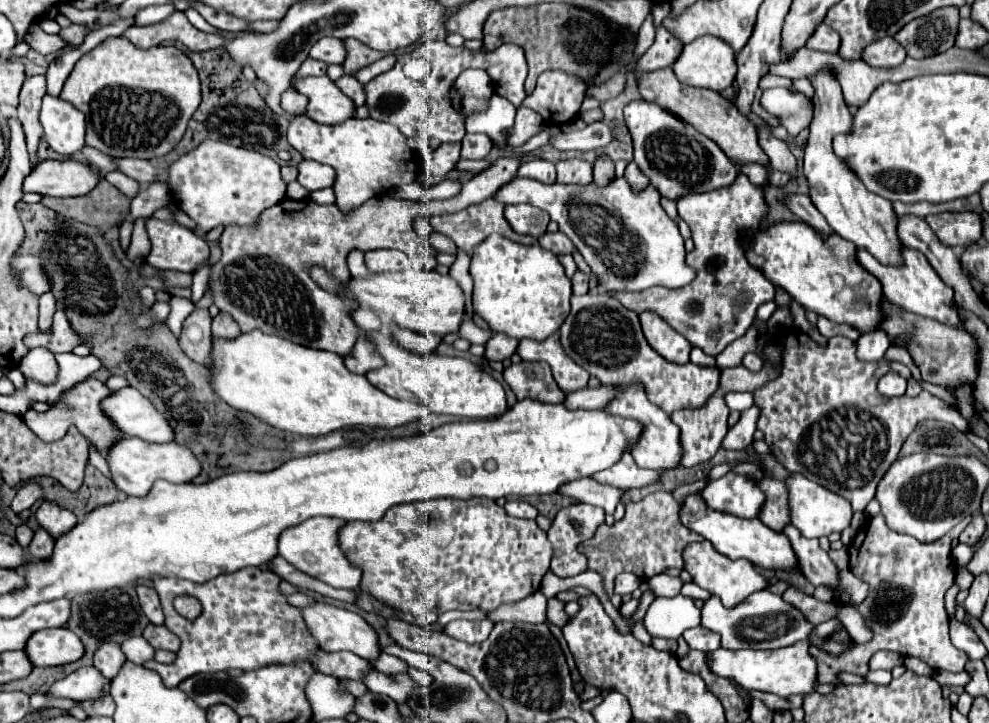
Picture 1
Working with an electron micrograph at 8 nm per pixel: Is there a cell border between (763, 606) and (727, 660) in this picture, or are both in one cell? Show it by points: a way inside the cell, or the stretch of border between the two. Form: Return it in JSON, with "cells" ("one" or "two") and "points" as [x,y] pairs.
{"cells":"two","points":[[720,648],[730,650],[743,650],[746,648],[775,650],[810,638]]}

